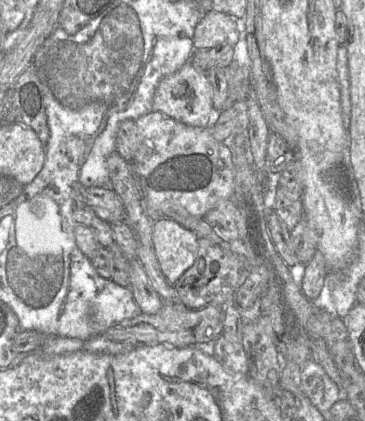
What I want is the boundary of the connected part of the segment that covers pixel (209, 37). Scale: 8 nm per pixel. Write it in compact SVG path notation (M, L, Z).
M208 9L195 28L194 49L209 49L221 44L234 46L241 38L242 24L222 12Z

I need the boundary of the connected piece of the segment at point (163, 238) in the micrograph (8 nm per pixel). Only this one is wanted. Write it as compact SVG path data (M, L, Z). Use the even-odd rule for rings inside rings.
M158 218L153 226L153 249L161 270L170 284L193 265L198 237L172 218Z

